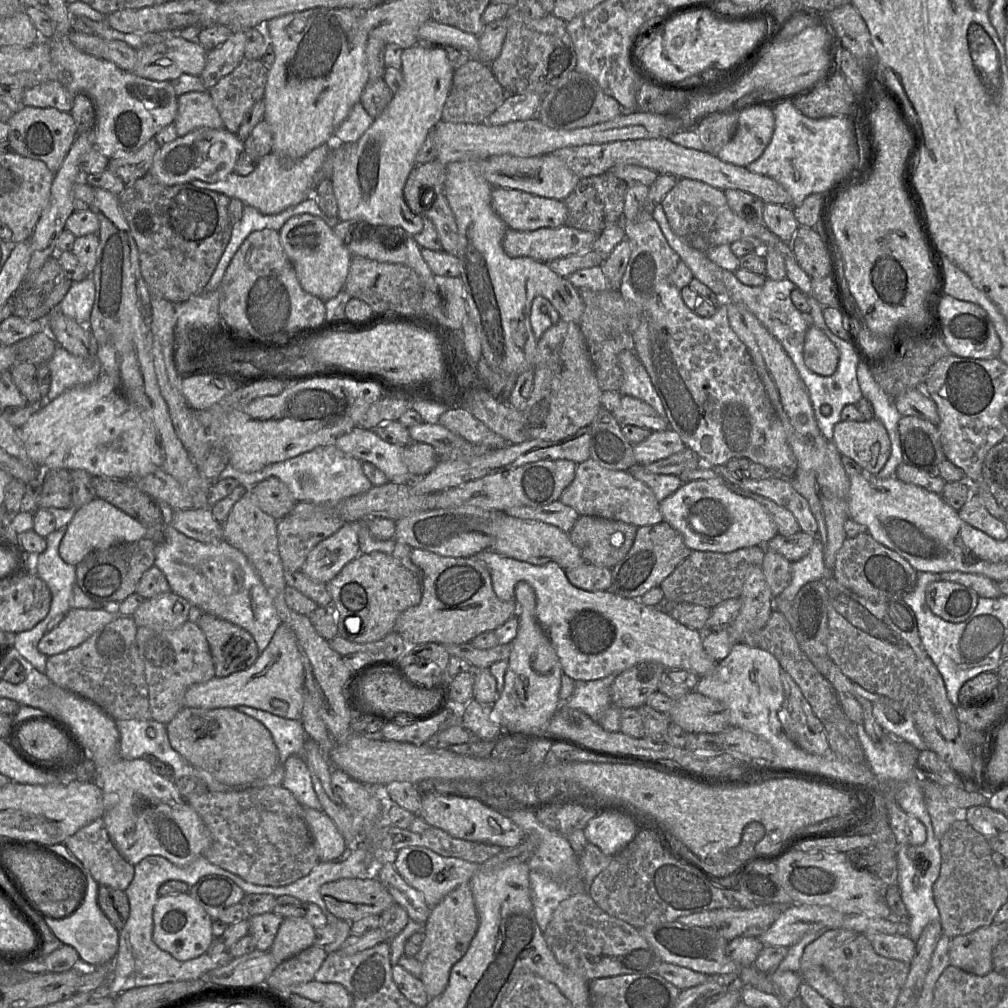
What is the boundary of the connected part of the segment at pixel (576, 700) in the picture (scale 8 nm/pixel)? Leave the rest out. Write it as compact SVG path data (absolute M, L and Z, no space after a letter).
M617 675L591 681L574 681L572 695L562 702L562 707L583 711L595 722L611 704L609 689Z

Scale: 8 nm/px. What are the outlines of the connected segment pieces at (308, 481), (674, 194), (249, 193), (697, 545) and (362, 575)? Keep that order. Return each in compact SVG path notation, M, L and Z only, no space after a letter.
M334 444L320 446L298 457L270 463L259 470L245 472L246 477L238 478L248 490L255 484L276 477L291 491L296 502L313 502L322 505L333 505L347 498L370 490L373 485L365 475L362 462L341 451Z
M681 178L661 201L668 222L676 235L682 237L693 248L706 252L719 245L730 245L735 241L753 244L758 256L764 257L768 250L779 252L785 262L786 276L804 295L812 296L812 279L801 269L790 244L783 242L764 225L750 224L738 217L728 206L724 191L704 182Z
M331 143L321 145L291 163L285 163L279 155L271 151L259 160L256 169L247 176L231 173L225 180L215 183L201 180L193 180L191 183L198 188L222 193L229 198L240 199L245 205L256 208L262 214L279 214L314 193L318 185L318 175L329 155L330 147Z
M720 479L684 483L660 503L663 521L678 531L692 551L730 553L755 545L764 546L777 533L767 510L756 500L734 491Z
M362 553L326 583L336 611L337 632L351 642L375 642L395 631L398 616L421 601L420 576L406 569L392 554Z

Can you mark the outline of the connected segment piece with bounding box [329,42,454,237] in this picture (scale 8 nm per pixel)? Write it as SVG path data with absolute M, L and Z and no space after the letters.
M418 42L405 48L401 54L403 84L393 94L392 100L382 114L375 118L369 129L354 143L344 143L335 161L332 182L340 221L360 221L372 226L400 228L408 236L420 233L424 226L423 217L414 215L405 203L403 190L407 178L416 166L415 157L427 136L442 119L442 111L451 89L454 69L447 51L442 46Z

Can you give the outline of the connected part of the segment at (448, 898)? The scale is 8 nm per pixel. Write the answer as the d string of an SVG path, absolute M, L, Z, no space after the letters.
M464 883L446 895L430 909L424 926L424 939L416 958L422 967L421 982L428 999L431 1000L444 992L448 985L452 967L465 955L478 927L478 915L470 883Z

